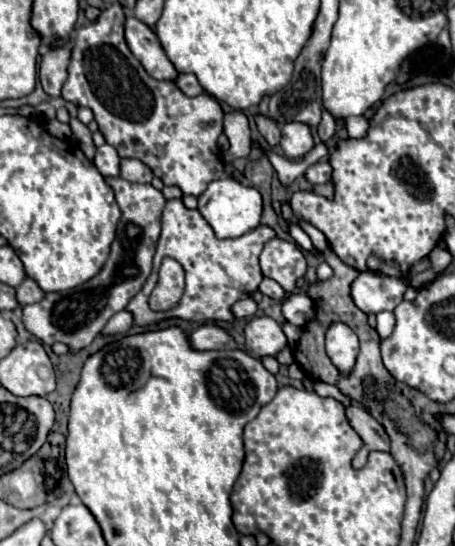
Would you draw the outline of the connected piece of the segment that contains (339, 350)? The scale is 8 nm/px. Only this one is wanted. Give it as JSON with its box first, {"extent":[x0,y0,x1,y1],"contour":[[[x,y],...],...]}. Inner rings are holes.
{"extent":[326,324,358,376],"contour":[[[332,324],[326,334],[326,354],[340,374],[350,376],[358,356],[358,338],[344,324]]]}

